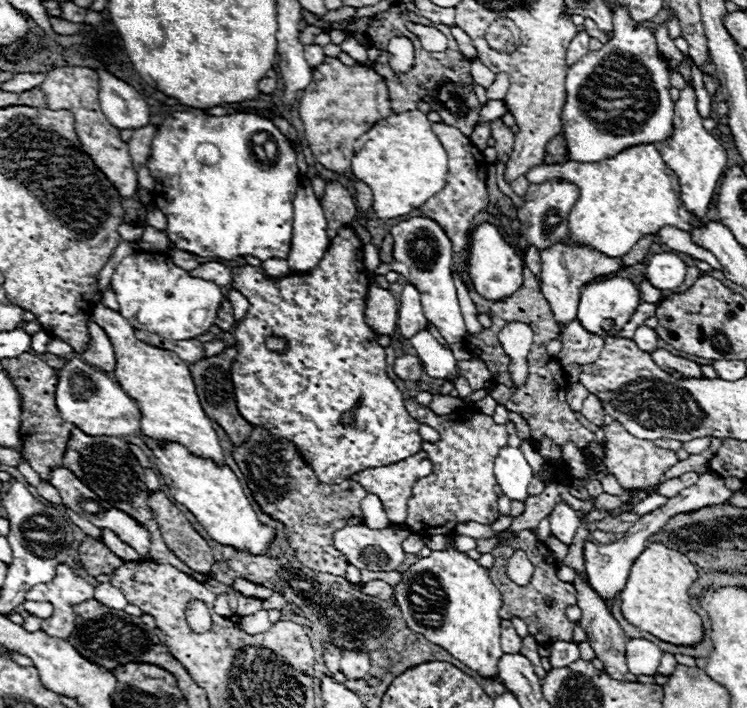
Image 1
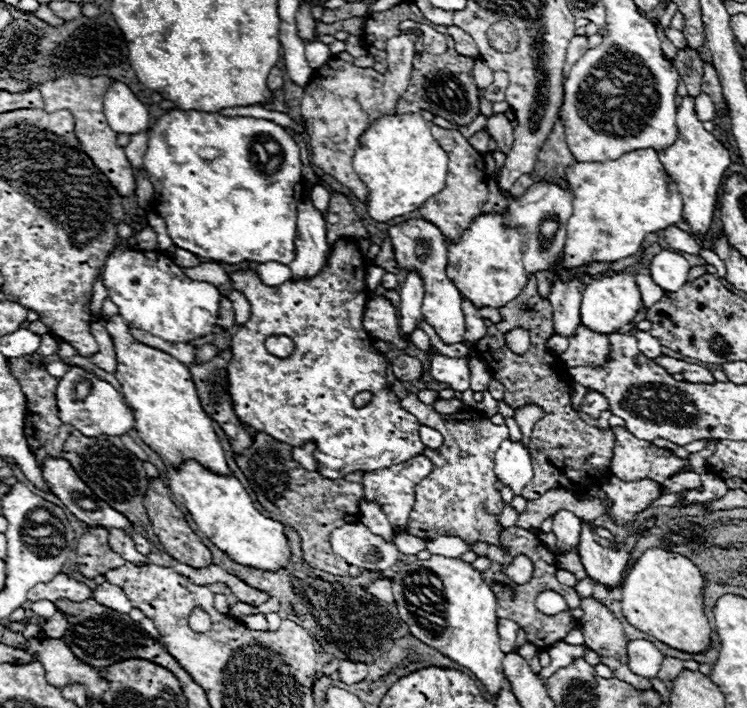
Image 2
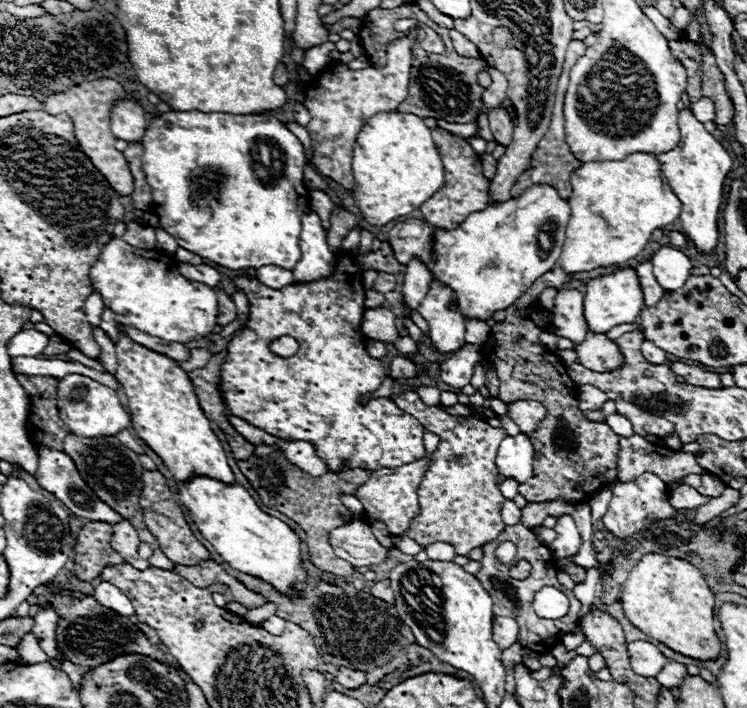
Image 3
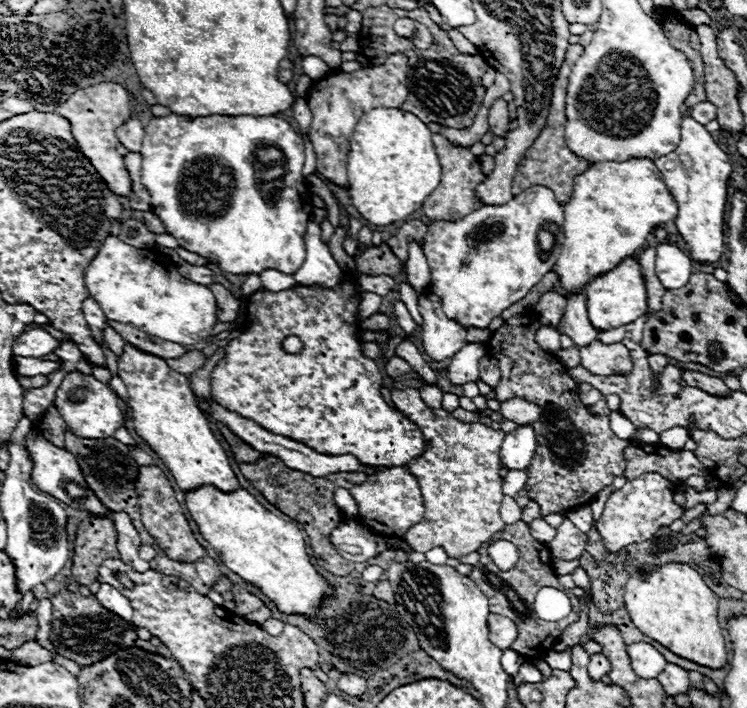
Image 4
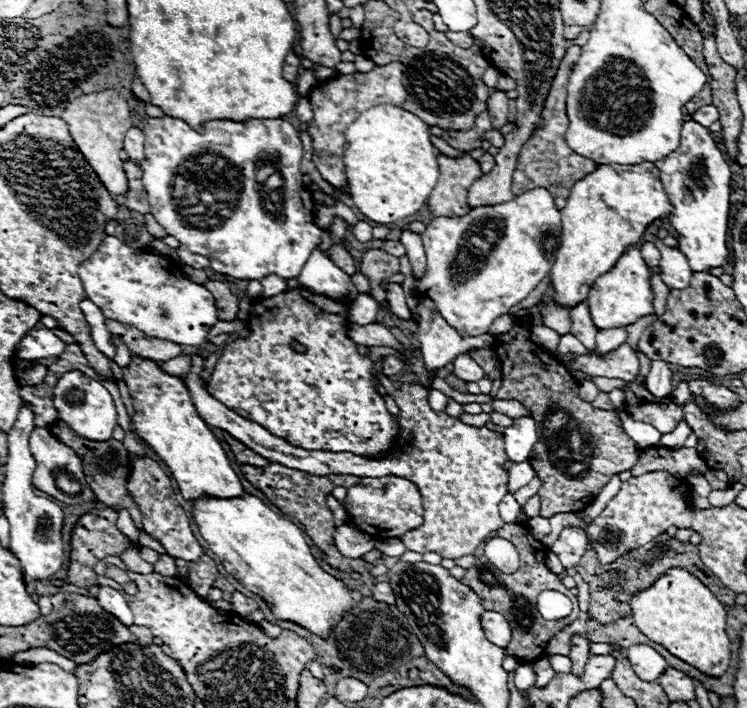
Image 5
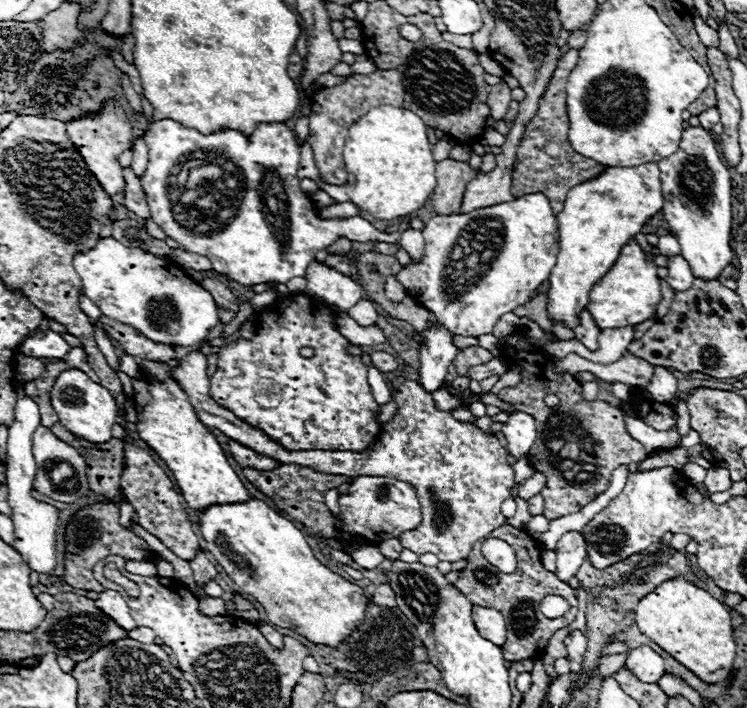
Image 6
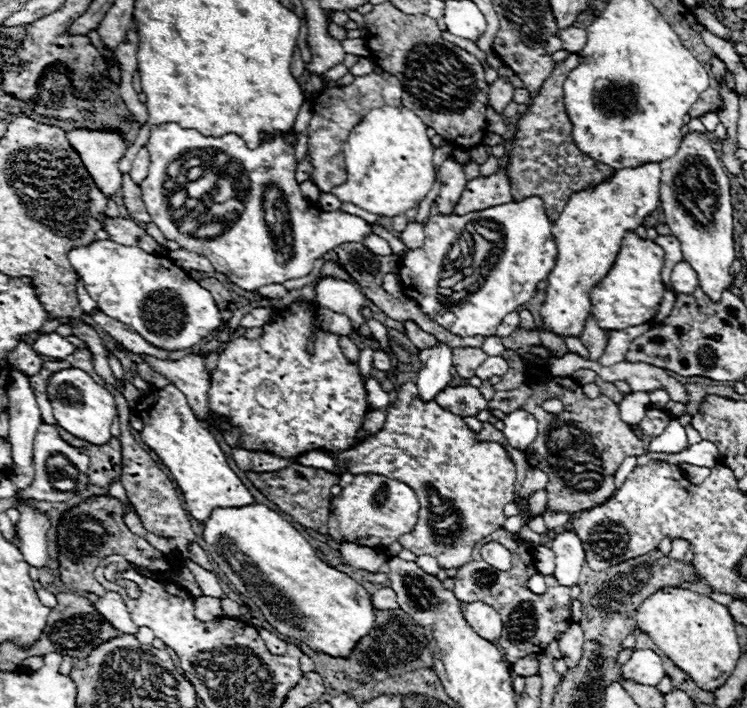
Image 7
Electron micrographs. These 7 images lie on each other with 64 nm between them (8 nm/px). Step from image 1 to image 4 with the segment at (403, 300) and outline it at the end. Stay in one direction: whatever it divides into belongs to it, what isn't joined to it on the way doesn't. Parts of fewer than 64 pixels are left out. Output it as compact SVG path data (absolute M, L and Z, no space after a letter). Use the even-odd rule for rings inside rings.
M410 240L410 246L408 246L406 272L408 272L408 280L410 280L412 288L418 294L424 294L428 290L430 270L428 270L428 262L426 262L426 256L422 252L422 246L418 242L414 242L414 240Z

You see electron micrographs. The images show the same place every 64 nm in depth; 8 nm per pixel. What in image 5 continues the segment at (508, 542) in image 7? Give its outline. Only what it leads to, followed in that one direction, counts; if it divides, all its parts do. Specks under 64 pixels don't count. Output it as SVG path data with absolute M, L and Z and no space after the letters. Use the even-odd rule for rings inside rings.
M504 524L504 528L492 532L490 536L506 538L508 542L512 542L512 544L518 548L520 568L518 568L514 574L502 574L498 568L494 568L494 566L488 562L488 558L486 558L484 552L482 552L482 546L478 546L476 552L474 552L476 564L466 570L466 574L460 578L460 582L466 584L468 588L472 588L472 590L478 594L478 598L480 598L480 602L482 602L484 608L492 608L492 610L500 612L500 614L510 622L510 626L512 626L512 640L510 640L510 644L504 648L508 656L516 656L516 658L520 658L520 660L536 660L536 658L542 658L542 656L544 656L544 650L546 650L546 648L544 648L546 642L548 642L556 632L560 632L564 626L572 624L572 622L578 618L578 614L580 614L580 610L578 610L578 600L576 600L576 596L570 592L570 588L566 588L566 586L562 584L562 580L546 568L544 558L546 558L546 552L548 552L548 550L544 548L542 542L538 542L536 538L532 538L532 534L526 530L524 524ZM542 590L558 590L558 592L562 592L564 596L568 596L568 598L572 600L572 604L574 604L572 614L566 616L566 618L560 618L560 620L544 620L544 618L540 616L540 612L536 610L536 600L538 600L538 594L540 594Z

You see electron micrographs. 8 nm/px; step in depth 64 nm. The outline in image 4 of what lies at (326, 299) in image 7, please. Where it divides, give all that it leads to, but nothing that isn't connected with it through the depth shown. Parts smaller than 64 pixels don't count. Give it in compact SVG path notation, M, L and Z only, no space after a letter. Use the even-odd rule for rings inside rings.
M310 220L306 236L306 260L294 274L296 284L334 288L342 282L344 272L328 252L328 246L320 240L320 226Z

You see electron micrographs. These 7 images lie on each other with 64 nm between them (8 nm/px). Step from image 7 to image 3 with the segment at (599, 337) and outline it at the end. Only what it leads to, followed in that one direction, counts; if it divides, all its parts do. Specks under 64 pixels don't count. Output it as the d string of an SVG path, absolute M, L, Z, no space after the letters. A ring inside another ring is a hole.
M558 290L552 330L578 346L590 330L584 318L584 296L578 290Z

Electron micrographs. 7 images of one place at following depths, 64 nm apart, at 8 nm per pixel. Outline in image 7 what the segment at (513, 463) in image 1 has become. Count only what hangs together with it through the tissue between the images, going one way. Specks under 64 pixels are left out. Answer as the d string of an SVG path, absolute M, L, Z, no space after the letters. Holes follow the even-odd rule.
M514 410L504 416L504 436L512 448L524 452L538 434L536 418L526 410Z

